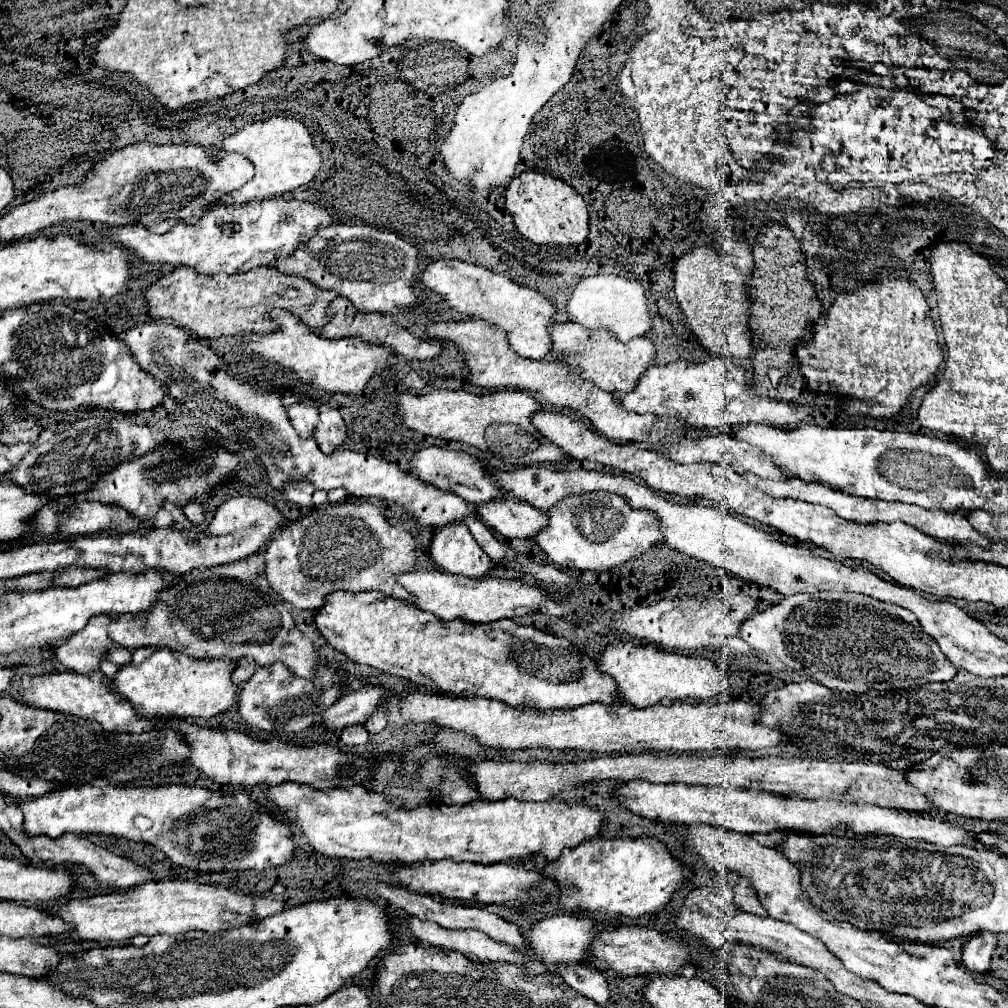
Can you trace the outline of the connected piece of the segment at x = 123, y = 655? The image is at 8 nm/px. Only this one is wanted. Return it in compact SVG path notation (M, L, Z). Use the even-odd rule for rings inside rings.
M111 648L109 652L107 652L107 658L113 662L113 664L117 664L117 666L121 666L121 664L127 664L127 660L131 660L131 652L127 652L125 648Z

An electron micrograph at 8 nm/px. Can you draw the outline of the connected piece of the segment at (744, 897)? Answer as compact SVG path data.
M741 880L735 888L733 888L733 900L739 906L739 910L747 912L747 914L755 914L755 916L767 916L767 910L761 906L755 890L749 886L747 880Z

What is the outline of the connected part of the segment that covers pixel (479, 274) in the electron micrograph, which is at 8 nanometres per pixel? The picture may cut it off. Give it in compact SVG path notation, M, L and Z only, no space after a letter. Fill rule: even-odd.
M447 258L429 262L427 268L421 272L419 282L423 284L423 288L441 296L441 300L447 302L451 310L485 320L491 326L495 324L495 328L505 330L509 348L519 356L541 360L545 354L549 354L551 338L547 336L545 326L553 322L555 306L537 290L519 286L517 282L511 282L507 276L489 272L487 268Z

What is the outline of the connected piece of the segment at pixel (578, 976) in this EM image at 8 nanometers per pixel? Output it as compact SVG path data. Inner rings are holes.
M579 962L577 964L567 964L567 966L559 966L559 974L573 990L591 998L599 1006L609 1002L607 982L605 982L603 974L599 970L595 970L593 966L579 964Z

